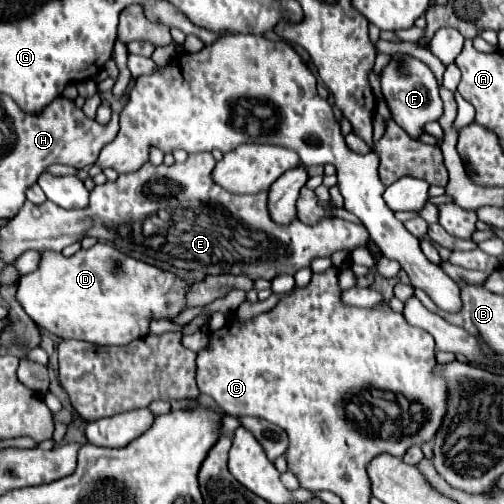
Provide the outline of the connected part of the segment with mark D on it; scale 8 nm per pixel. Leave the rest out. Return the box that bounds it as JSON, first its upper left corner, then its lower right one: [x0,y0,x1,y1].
[17,243,191,345]

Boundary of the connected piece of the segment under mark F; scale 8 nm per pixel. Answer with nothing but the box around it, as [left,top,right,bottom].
[381,53,443,139]

